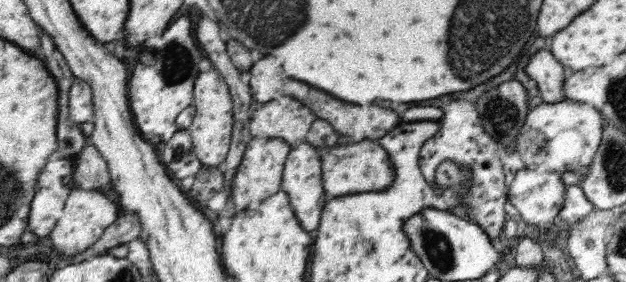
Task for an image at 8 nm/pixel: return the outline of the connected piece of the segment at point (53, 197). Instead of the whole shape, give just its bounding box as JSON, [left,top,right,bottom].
[27,185,71,238]

